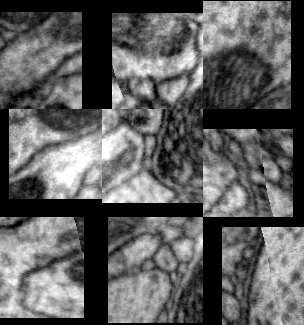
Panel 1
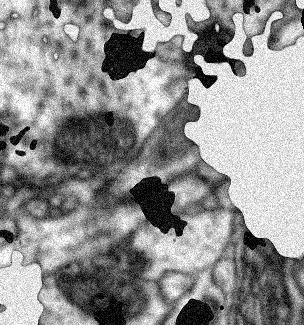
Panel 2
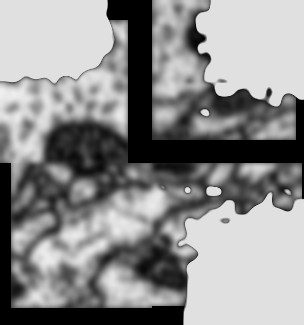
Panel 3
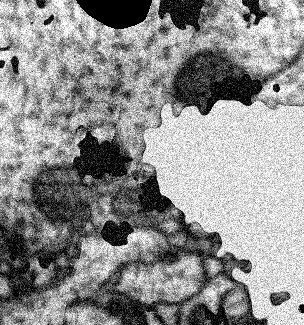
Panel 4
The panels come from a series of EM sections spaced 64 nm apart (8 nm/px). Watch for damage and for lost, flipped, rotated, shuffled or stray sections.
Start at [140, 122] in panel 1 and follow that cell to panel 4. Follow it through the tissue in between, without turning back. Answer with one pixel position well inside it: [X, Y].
[236, 302]

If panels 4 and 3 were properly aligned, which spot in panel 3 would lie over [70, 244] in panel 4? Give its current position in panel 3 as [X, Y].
[118, 169]

